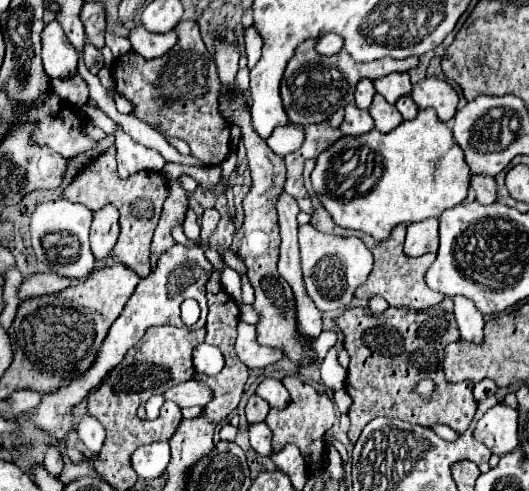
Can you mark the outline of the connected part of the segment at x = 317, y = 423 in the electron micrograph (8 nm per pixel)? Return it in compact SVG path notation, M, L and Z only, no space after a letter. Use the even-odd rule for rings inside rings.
M285 377L283 385L287 387L287 391L291 395L291 403L283 411L271 409L265 419L265 423L273 431L273 451L285 447L287 443L295 443L303 451L305 461L307 461L311 473L315 475L317 471L321 471L323 461L325 461L325 439L323 439L325 431L335 421L333 401L327 395L317 393L309 383L303 383L297 377Z

